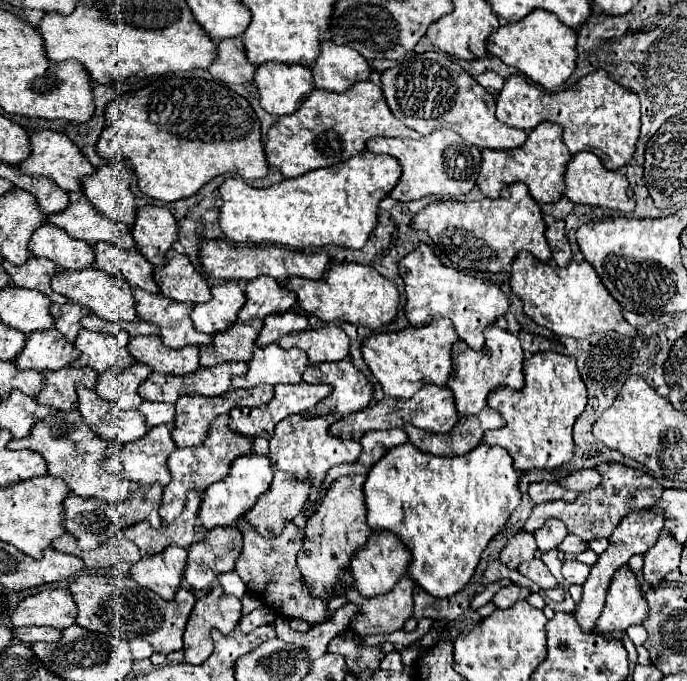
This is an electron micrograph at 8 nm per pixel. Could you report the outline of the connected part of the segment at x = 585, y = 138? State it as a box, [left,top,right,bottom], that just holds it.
[497,69,639,171]

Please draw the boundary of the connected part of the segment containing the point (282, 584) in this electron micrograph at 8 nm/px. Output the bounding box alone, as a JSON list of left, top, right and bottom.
[235,521,327,623]

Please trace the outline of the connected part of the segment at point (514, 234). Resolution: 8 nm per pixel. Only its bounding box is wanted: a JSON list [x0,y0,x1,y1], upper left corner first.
[411,183,551,273]

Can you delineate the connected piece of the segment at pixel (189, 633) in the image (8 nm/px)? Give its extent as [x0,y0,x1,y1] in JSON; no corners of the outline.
[183,585,241,665]

